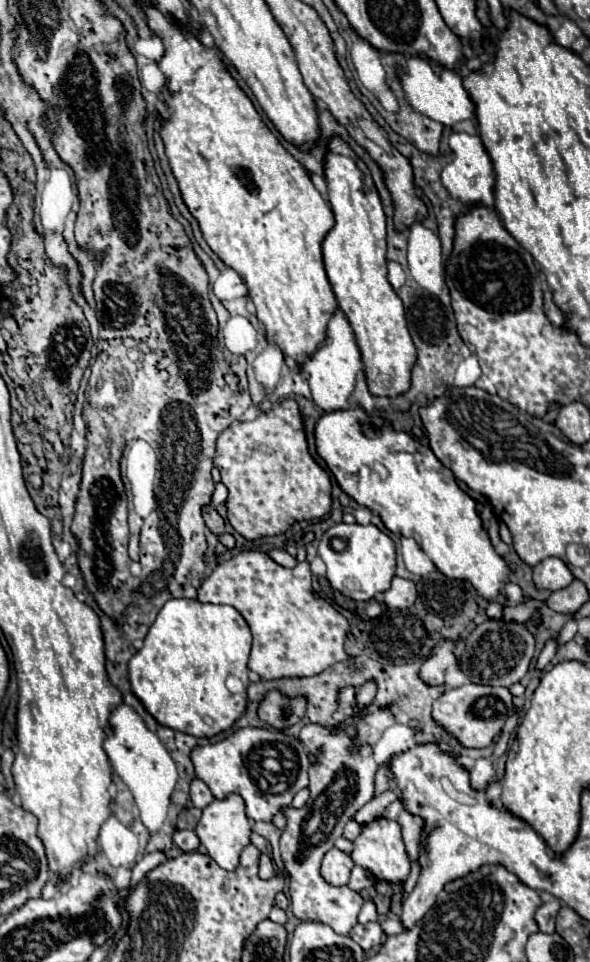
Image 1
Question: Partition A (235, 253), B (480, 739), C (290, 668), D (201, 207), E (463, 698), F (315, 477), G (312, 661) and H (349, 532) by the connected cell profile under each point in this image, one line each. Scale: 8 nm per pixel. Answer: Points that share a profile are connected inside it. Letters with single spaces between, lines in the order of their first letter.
A D
B E
C G
F
H

